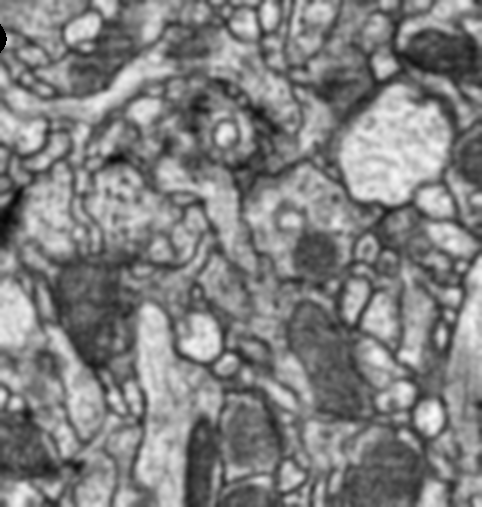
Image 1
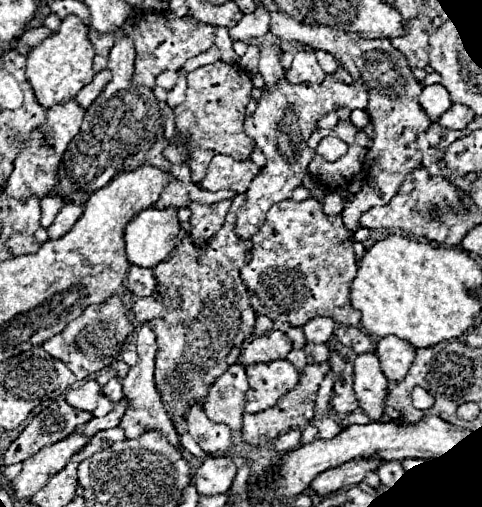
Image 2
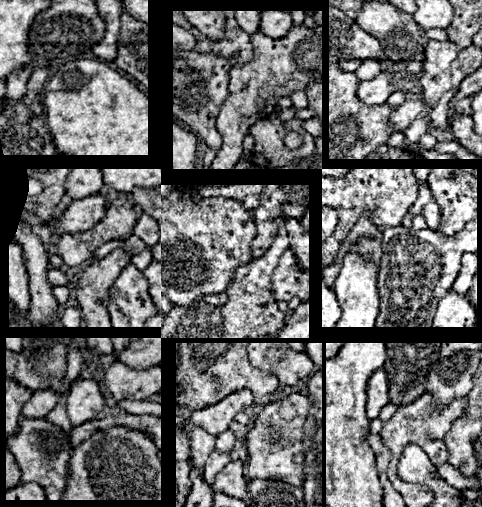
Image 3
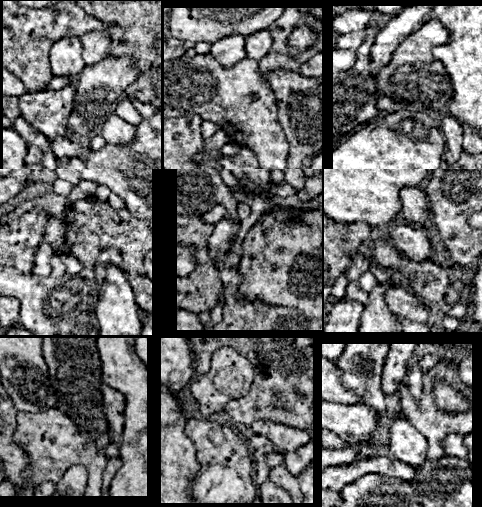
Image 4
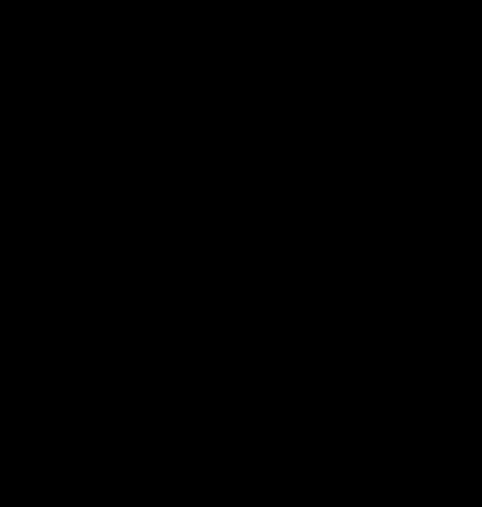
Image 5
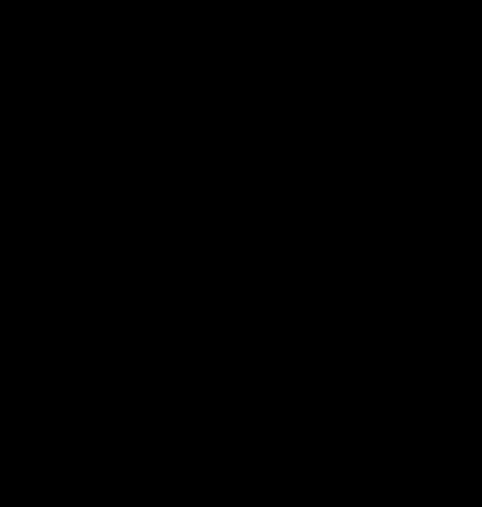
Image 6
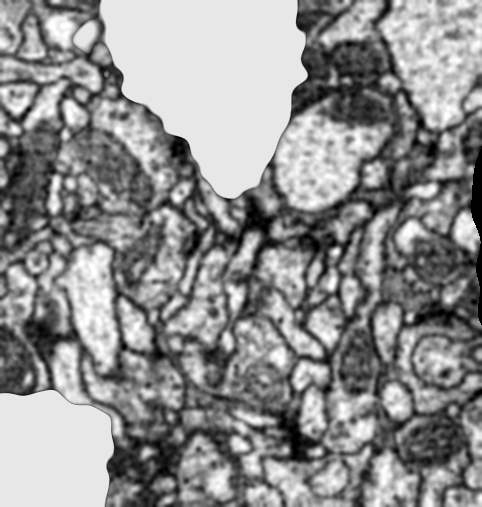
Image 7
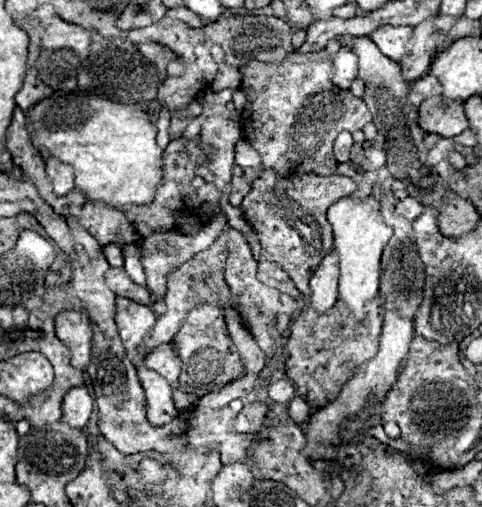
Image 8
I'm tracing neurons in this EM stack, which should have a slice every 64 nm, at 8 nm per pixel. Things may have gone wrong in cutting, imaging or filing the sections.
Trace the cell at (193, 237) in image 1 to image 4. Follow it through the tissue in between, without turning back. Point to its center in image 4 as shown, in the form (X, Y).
(182, 261)

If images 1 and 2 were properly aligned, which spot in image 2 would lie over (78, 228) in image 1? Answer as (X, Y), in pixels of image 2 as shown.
(170, 81)

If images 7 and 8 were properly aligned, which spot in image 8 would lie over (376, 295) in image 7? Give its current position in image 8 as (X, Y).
(77, 303)

